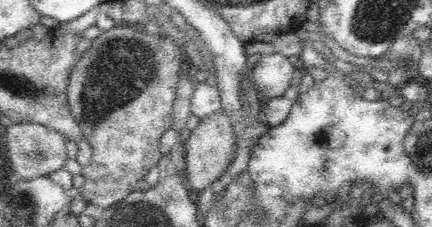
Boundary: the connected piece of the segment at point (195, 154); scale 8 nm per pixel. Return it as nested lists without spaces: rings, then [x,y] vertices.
[[[223,110],[201,119],[200,123],[188,133],[186,141],[183,142],[185,151],[184,176],[187,188],[198,193],[218,181],[235,158],[237,145],[238,139],[234,135],[232,122]]]

